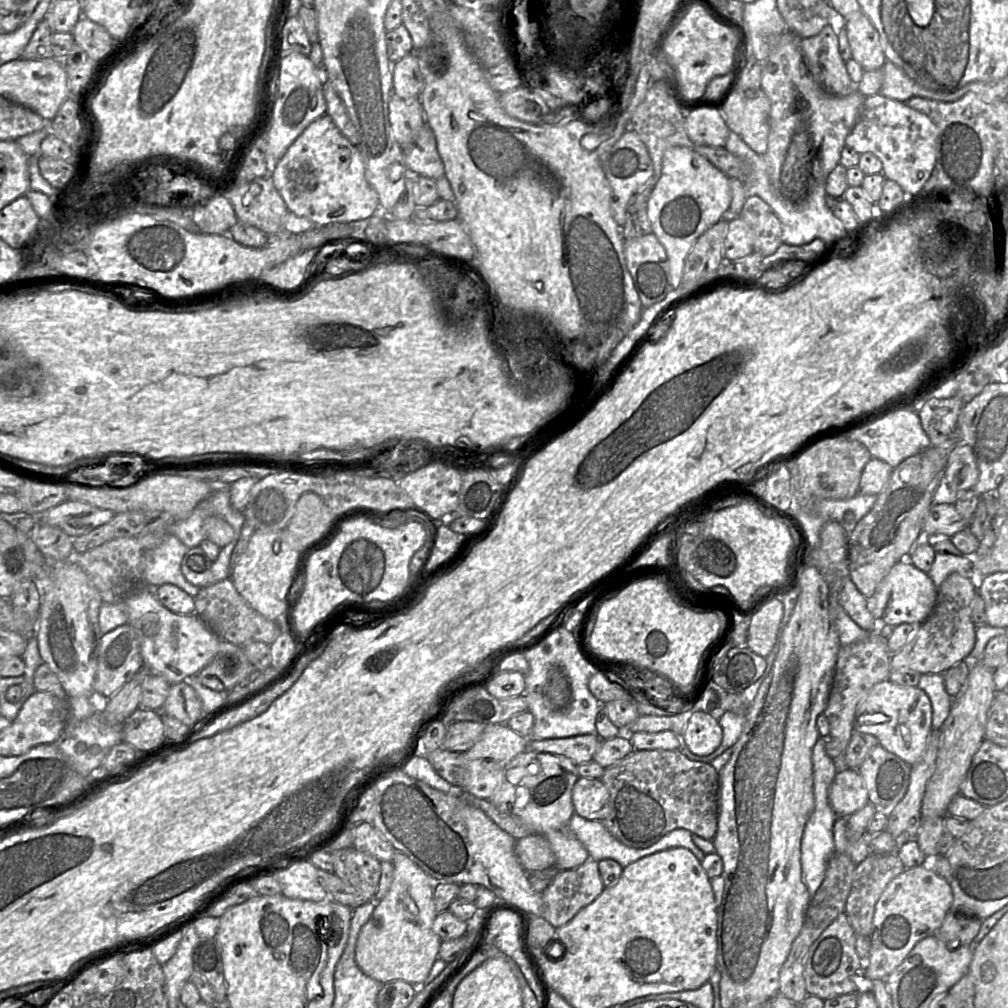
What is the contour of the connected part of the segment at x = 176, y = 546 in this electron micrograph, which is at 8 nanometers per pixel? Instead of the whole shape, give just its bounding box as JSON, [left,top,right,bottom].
[143,533,200,597]

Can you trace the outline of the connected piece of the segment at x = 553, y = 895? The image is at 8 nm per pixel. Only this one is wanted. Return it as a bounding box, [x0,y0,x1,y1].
[541,859,604,928]

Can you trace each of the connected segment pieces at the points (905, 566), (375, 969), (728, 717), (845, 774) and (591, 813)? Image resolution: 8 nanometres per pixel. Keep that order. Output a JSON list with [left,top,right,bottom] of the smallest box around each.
[[869,559,938,626],[355,851,441,984],[678,711,745,763],[828,769,869,817],[571,777,609,821]]

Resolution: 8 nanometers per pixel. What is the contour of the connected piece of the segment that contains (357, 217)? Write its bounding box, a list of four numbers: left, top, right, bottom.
[271,114,380,226]

